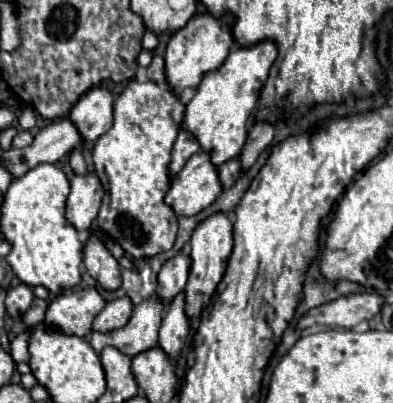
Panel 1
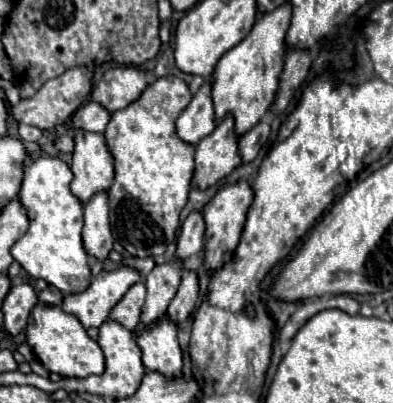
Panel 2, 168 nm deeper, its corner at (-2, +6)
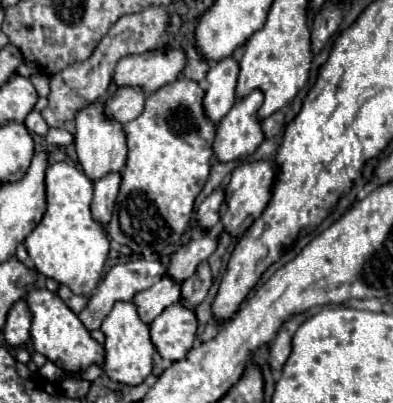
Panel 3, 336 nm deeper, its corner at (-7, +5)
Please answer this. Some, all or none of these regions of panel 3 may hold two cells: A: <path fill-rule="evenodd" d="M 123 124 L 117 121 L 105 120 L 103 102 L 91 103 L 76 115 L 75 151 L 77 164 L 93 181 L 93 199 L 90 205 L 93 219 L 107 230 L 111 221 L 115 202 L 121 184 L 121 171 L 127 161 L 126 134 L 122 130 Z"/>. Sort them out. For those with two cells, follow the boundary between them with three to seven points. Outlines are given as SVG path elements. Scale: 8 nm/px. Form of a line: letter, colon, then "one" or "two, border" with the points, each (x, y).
A: two, border (120, 172), (109, 172), (93, 182)

